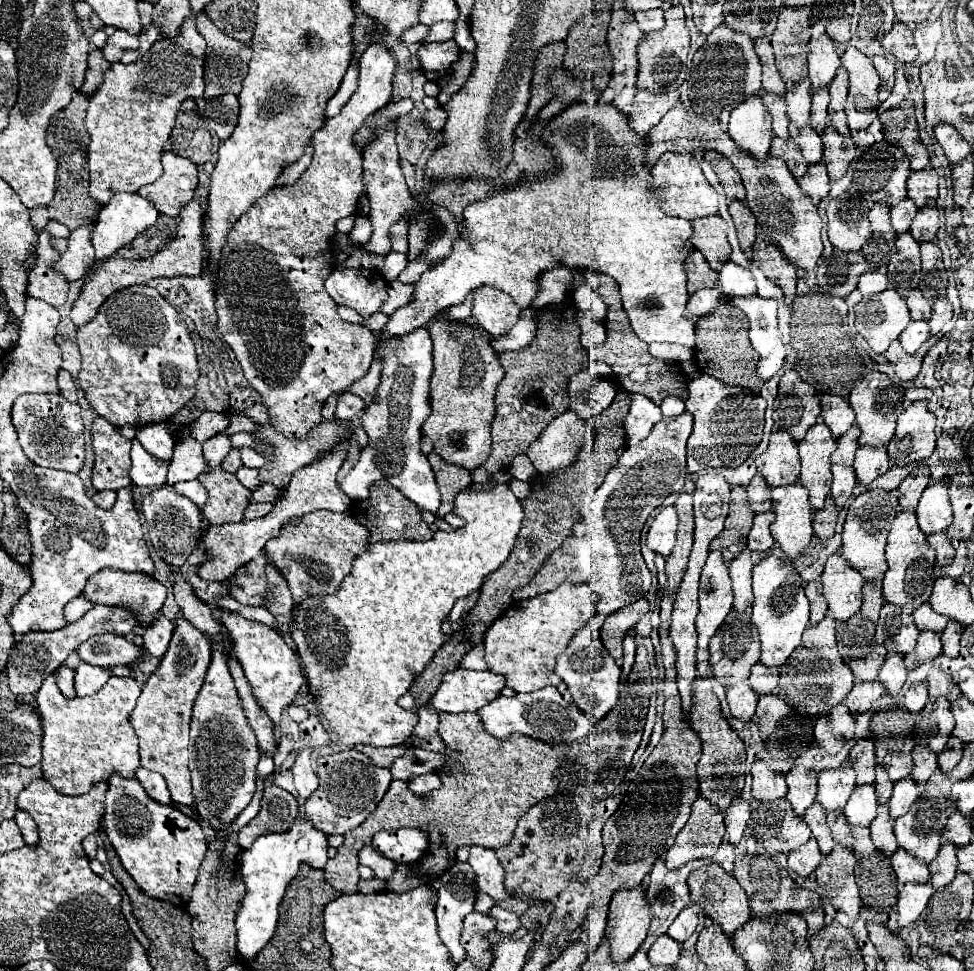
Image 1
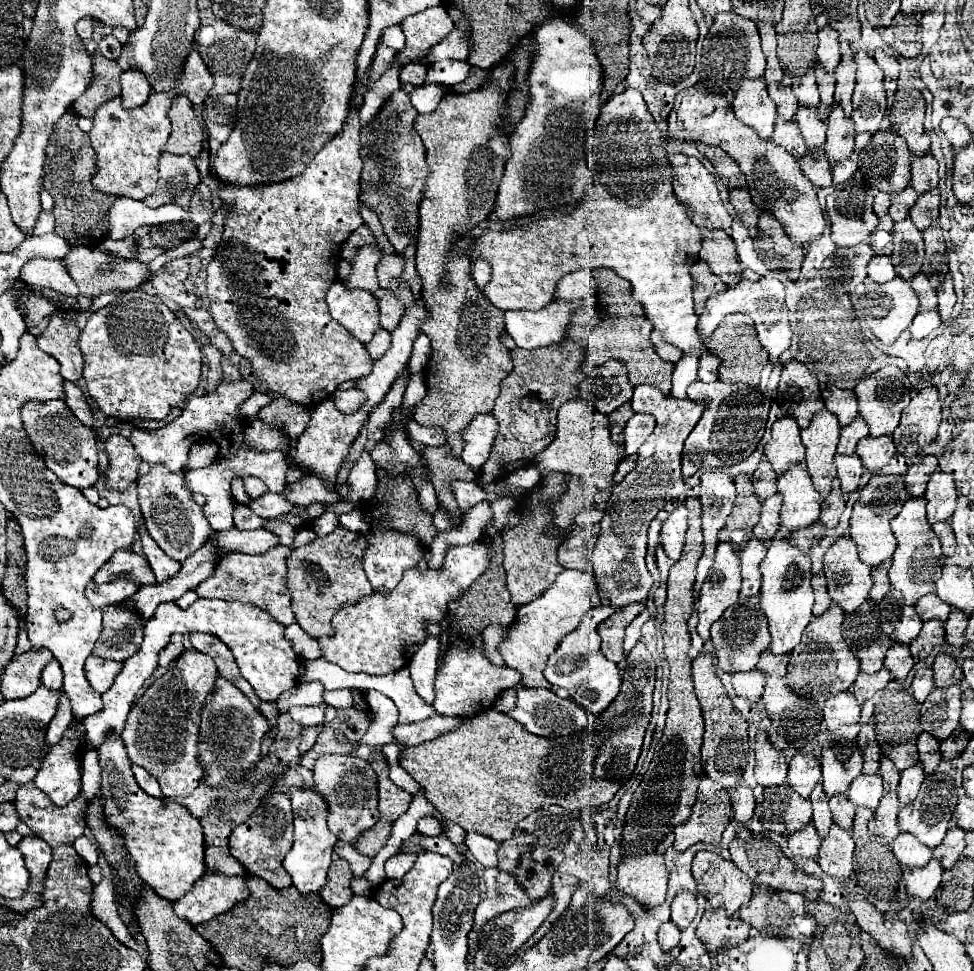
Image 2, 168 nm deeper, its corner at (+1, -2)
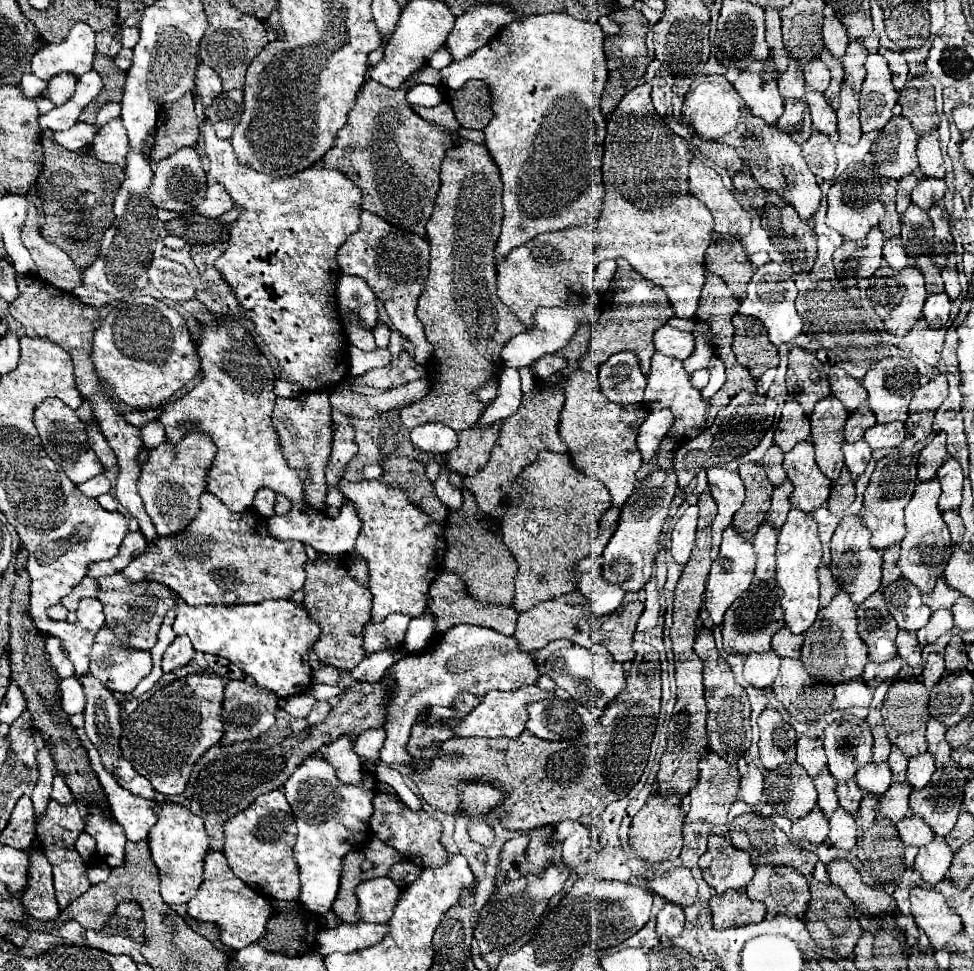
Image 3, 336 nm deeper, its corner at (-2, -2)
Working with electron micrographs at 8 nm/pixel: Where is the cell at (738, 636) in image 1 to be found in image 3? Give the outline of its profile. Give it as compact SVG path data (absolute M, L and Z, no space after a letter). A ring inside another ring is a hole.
M753 580L751 586L725 612L721 632L723 648L729 654L763 654L771 648L771 636L783 628L783 610L779 608L779 586L775 580Z

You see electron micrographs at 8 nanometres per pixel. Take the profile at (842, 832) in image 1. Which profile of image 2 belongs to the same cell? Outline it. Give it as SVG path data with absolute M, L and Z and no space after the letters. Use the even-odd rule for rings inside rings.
M832 796L830 798L830 810L832 810L832 816L834 816L834 822L838 826L842 826L844 830L852 830L852 820L854 820L854 814L856 814L856 806L846 800L848 796Z

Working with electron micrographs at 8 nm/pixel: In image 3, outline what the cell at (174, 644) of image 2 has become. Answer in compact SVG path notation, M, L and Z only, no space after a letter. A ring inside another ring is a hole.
M177 636L163 654L163 672L177 670L177 668L189 664L191 658L193 658L191 642L187 640L187 636Z

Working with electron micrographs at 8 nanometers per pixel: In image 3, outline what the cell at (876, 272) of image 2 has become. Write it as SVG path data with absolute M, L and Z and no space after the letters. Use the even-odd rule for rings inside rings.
M899 238L885 240L883 260L885 260L887 266L893 268L893 270L903 270L903 268L907 266L907 256L905 256L905 252L903 252L903 246L901 246Z

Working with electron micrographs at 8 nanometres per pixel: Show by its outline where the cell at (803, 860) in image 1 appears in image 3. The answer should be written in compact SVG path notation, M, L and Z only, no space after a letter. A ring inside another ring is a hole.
M813 808L803 820L795 820L791 828L793 838L809 840L815 846L819 846L827 838L827 832L829 832L829 822L823 816L823 812L819 812L819 808Z

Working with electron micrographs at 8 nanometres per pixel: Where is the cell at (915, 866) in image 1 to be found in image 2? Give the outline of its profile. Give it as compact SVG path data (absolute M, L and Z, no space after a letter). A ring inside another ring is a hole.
M908 832L898 834L898 838L892 842L892 850L902 866L924 866L932 858L932 850L924 848L924 844L914 840L914 836L908 836Z

